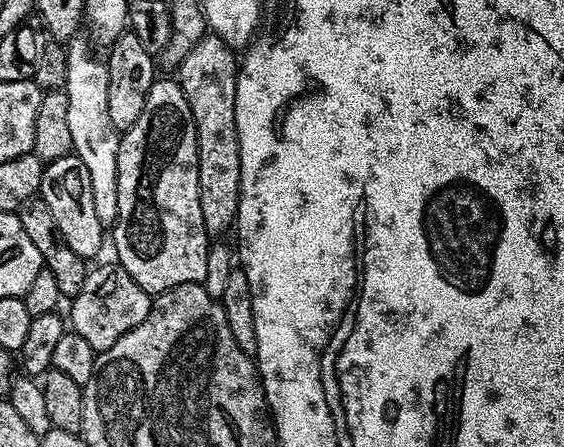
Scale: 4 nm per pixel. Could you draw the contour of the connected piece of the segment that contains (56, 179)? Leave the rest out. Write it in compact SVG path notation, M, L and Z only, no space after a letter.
M72 152L61 160L46 163L39 194L43 202L49 204L49 212L53 212L53 220L63 242L73 248L78 258L90 260L97 257L103 246L105 228L101 220L97 220L97 204L93 204L93 184L89 184L89 168L81 164L79 157Z

